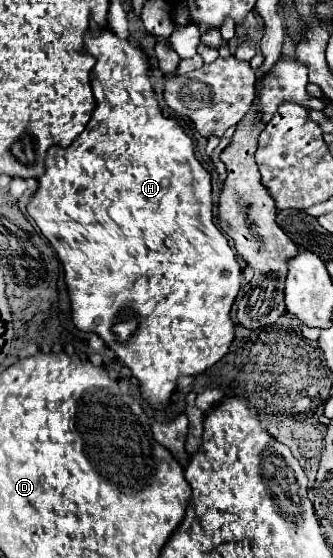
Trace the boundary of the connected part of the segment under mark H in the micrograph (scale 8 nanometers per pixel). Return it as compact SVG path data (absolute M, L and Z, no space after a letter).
M92 22L94 36L92 40L86 40L86 50L96 58L96 66L92 70L92 92L96 98L96 110L92 112L92 118L82 134L76 136L76 140L68 148L52 146L46 154L46 174L38 180L38 190L28 202L28 214L38 224L42 234L48 238L52 248L56 250L62 268L64 268L64 282L70 296L70 318L72 324L82 332L94 332L98 334L104 344L114 350L116 360L130 368L132 376L138 378L138 388L142 398L158 410L164 410L168 406L168 400L172 392L178 386L180 376L198 376L212 368L220 358L224 358L230 350L230 344L234 340L234 322L230 318L230 310L234 304L236 294L240 292L240 280L242 270L236 260L234 250L230 248L224 234L214 226L212 220L212 182L210 174L202 168L202 164L194 156L194 144L190 136L180 128L180 124L172 118L164 118L158 102L154 100L154 90L148 78L148 60L144 58L142 50L138 50L132 42L116 38L112 30L100 30Z

